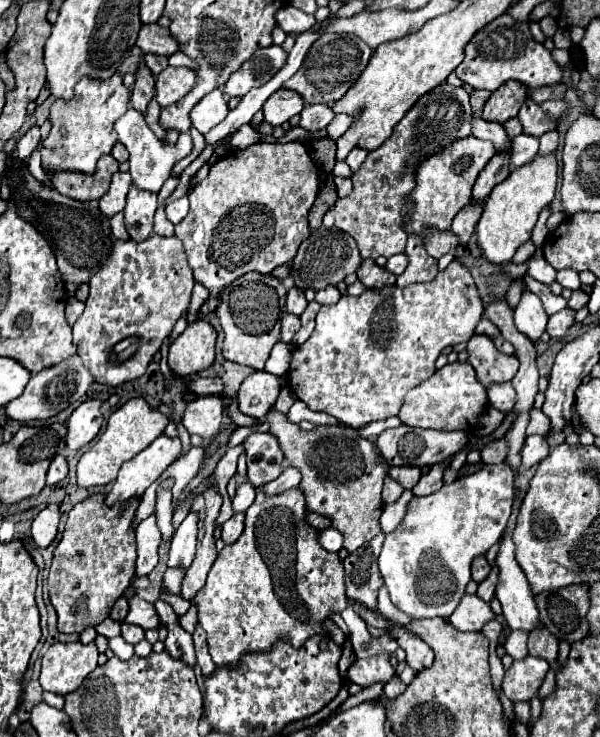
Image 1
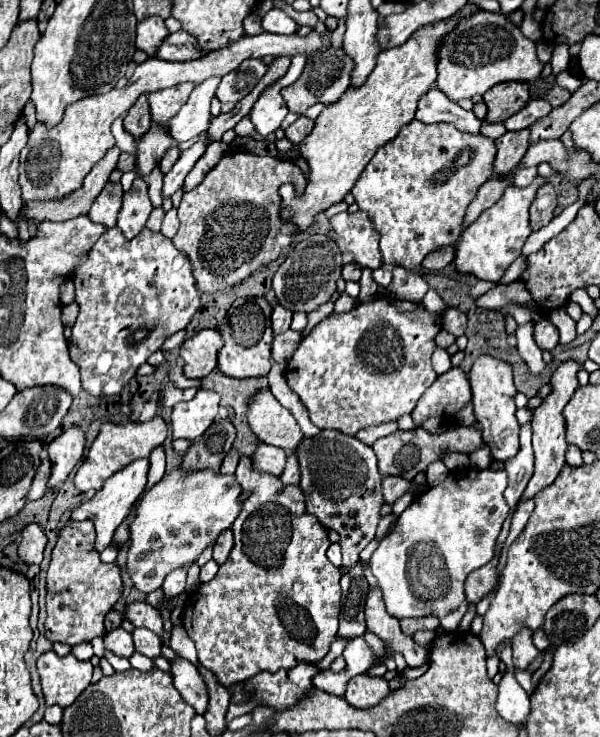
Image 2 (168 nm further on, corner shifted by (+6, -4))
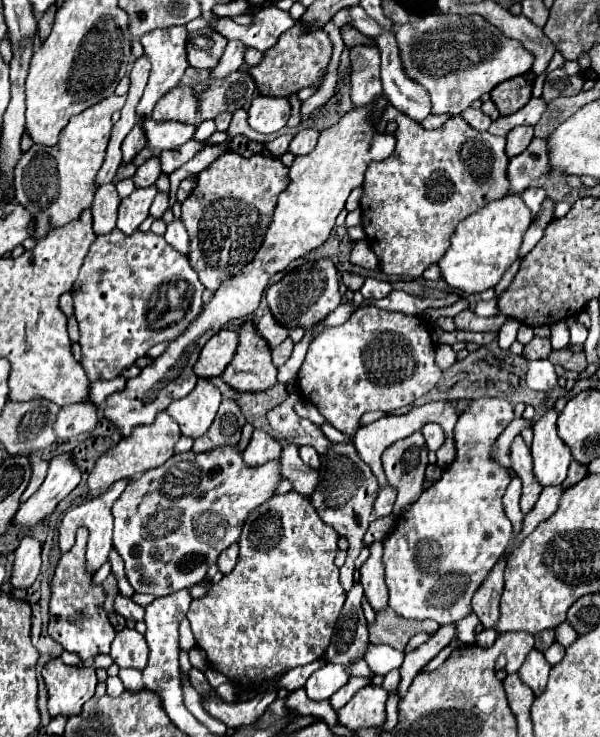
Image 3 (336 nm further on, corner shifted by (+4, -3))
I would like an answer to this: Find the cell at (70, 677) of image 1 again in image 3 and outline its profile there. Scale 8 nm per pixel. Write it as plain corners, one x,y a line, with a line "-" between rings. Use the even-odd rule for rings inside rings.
50,659
42,669
42,679
48,687
50,717
78,715
98,683
92,667
64,665
62,659

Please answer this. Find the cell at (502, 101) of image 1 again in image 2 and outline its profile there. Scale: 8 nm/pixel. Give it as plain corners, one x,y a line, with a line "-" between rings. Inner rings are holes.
502,82
496,84
488,94
484,94
484,102
488,106
486,122
506,122
512,114
526,106
530,100
528,84
520,82

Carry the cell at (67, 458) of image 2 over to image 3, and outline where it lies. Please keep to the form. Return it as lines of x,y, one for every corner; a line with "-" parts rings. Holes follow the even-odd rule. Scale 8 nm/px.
64,453
50,461
48,475
42,487
20,505
18,513
14,515
12,523
20,527
34,527
36,523
48,519
56,505
80,483
80,471
76,469
72,455
-
30,519
30,521
26,521

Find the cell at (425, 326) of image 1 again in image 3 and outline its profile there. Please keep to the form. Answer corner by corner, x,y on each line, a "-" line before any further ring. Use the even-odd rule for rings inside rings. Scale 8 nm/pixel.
374,305
360,307
344,325
324,329
310,345
308,355
302,363
300,395
312,401
318,411
346,435
354,435
358,419
366,411
394,411
408,407
422,395
426,395
442,377
442,371
434,363
434,343
430,331
420,317
384,311

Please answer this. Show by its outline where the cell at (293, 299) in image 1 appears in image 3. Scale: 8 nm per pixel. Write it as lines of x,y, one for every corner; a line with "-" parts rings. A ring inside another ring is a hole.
264,313
264,315
260,317
260,321
258,321
258,325
256,325
256,331
258,331
260,337
268,343
268,347
276,347
276,345
280,345
280,343
288,337
286,329
282,329
282,325
278,325
278,323
274,321
272,313

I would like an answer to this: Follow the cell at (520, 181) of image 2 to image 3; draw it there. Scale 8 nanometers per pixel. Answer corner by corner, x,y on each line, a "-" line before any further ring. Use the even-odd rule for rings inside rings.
526,189
526,191
522,193
522,199
524,199
524,203
530,207
532,219
536,219
538,213
540,213
540,209
542,209
542,203
544,203
544,199
546,199
546,193
544,193
544,189

